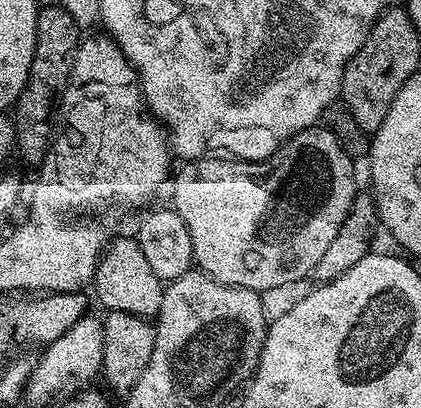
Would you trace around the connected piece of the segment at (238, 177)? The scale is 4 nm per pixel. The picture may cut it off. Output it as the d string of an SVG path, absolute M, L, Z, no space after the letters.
M324 126L306 128L287 140L277 152L271 154L267 160L240 160L237 158L203 158L183 163L182 169L173 177L174 180L174 201L172 207L175 212L184 218L184 226L188 226L188 234L192 234L192 250L194 251L194 264L201 271L208 273L216 282L247 288L259 294L267 294L273 288L286 288L297 280L309 277L313 273L316 262L320 262L321 256L328 250L332 238L340 231L344 218L348 218L348 210L352 210L352 202L356 195L354 189L354 164L355 161L340 146L336 134L332 134Z

